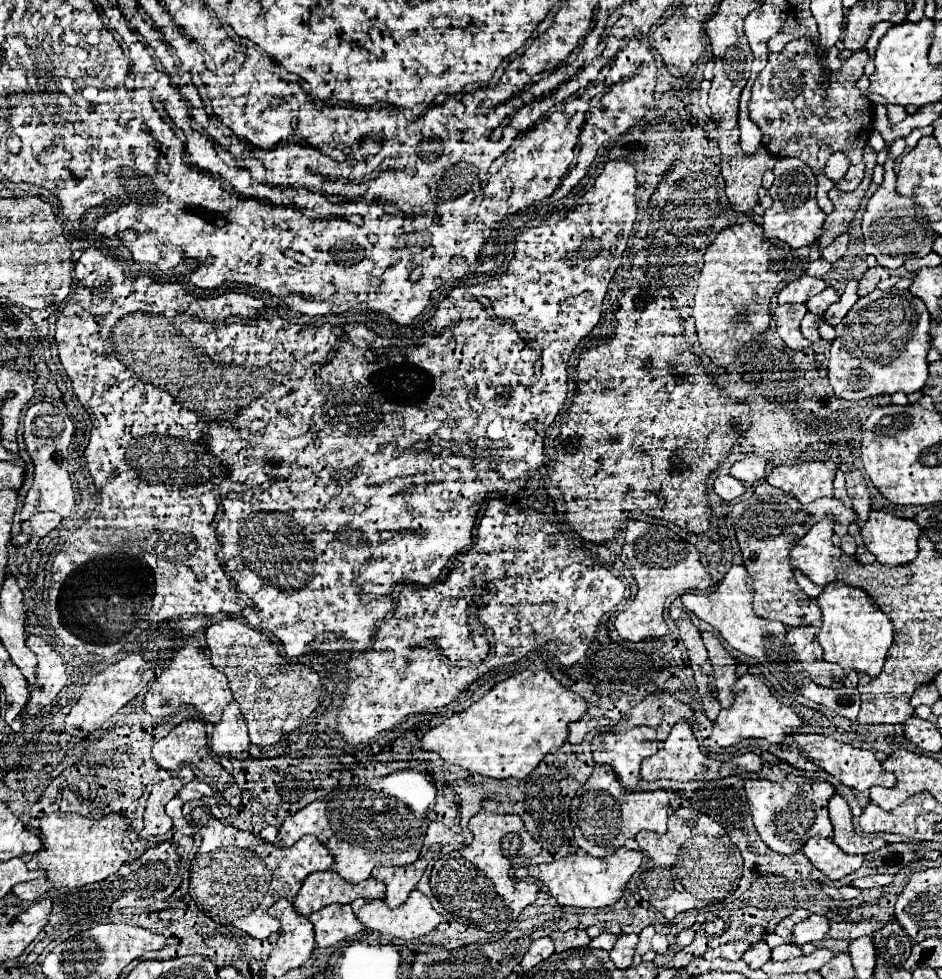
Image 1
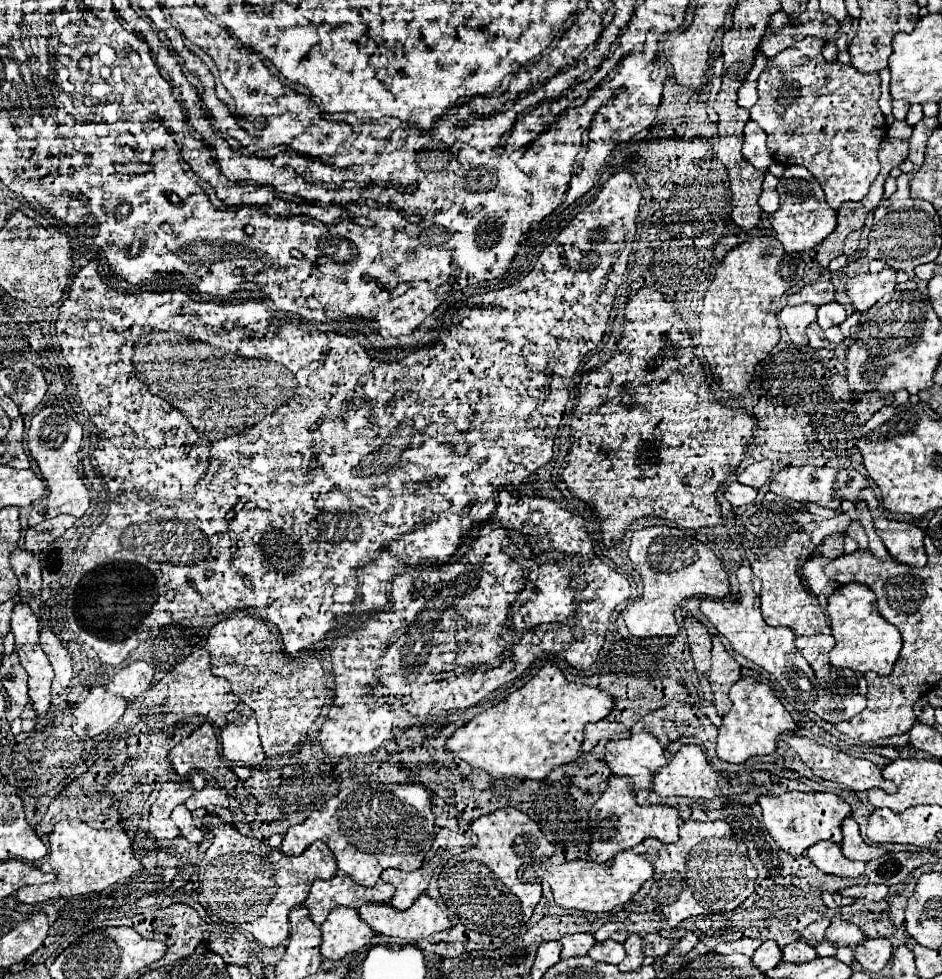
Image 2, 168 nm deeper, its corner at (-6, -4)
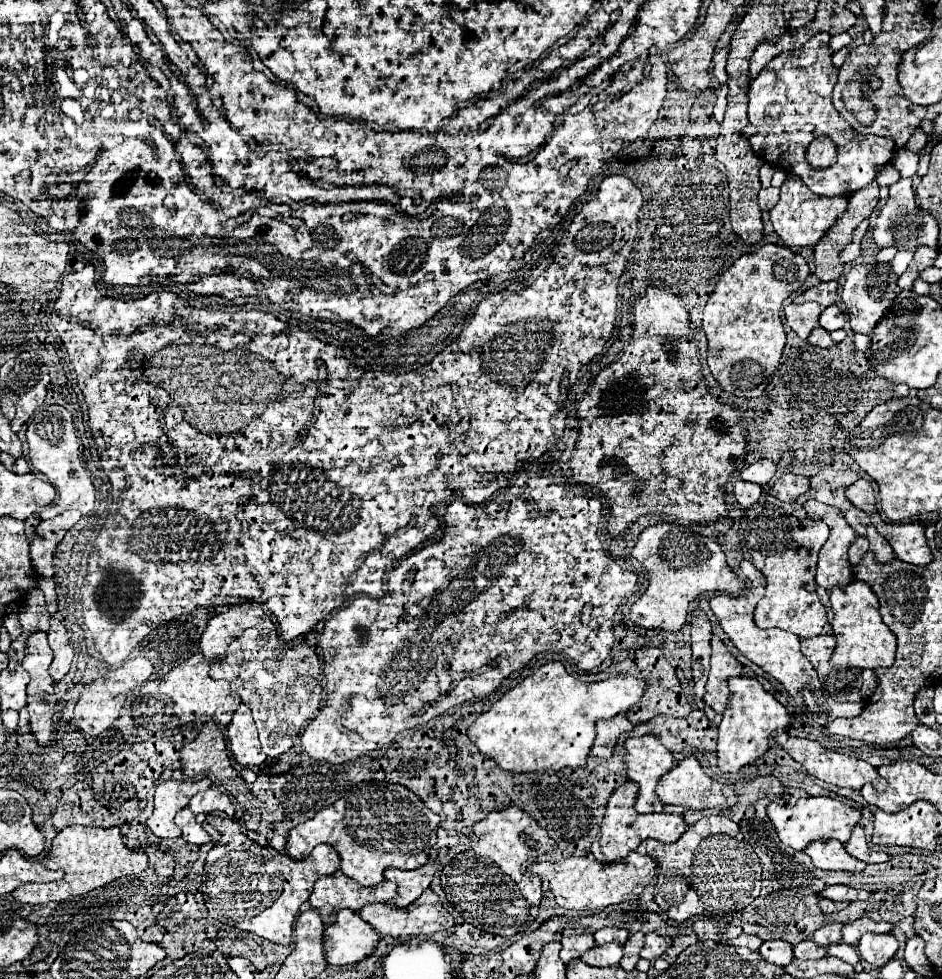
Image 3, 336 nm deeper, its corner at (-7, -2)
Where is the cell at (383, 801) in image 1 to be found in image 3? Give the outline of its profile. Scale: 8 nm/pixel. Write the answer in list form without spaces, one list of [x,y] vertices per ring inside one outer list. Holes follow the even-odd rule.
[[[360,782],[312,820],[292,828],[286,852],[294,860],[302,860],[316,844],[326,842],[338,850],[340,870],[346,876],[362,886],[376,886],[384,880],[386,868],[416,870],[426,864],[428,852],[436,844],[438,822],[440,816],[428,810],[412,790],[390,782]]]

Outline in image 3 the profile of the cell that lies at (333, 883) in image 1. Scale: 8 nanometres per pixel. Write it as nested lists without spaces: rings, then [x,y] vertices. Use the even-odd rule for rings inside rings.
[[[322,876],[316,880],[308,902],[312,908],[320,912],[322,922],[328,924],[328,918],[332,918],[332,914],[336,914],[342,908],[358,912],[366,904],[390,902],[394,898],[396,886],[388,880],[380,882],[378,886],[364,888],[348,876]]]

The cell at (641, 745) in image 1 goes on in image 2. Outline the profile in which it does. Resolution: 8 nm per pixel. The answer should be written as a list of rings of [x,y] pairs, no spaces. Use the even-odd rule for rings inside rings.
[[[641,732],[627,740],[607,742],[605,762],[613,774],[631,776],[635,790],[651,790],[653,774],[667,764],[667,758],[657,738]]]

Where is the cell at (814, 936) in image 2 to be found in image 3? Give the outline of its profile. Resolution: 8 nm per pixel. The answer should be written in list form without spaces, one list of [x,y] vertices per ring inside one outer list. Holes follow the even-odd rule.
[[[832,922],[832,924],[826,924],[826,926],[818,928],[818,930],[814,932],[814,942],[822,944],[822,946],[838,944],[838,942],[842,940],[842,936],[840,936],[840,926],[842,926],[842,924]]]

